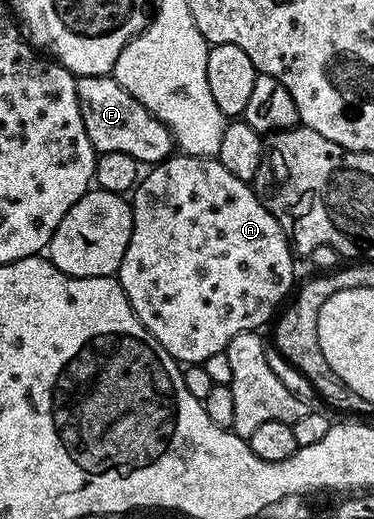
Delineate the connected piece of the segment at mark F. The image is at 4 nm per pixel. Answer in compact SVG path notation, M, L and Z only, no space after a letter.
M100 76L79 77L76 84L76 96L80 104L80 116L84 120L84 132L88 132L88 140L94 145L98 154L104 152L128 152L139 164L157 164L171 157L175 149L170 129L136 96L132 96L113 78Z

